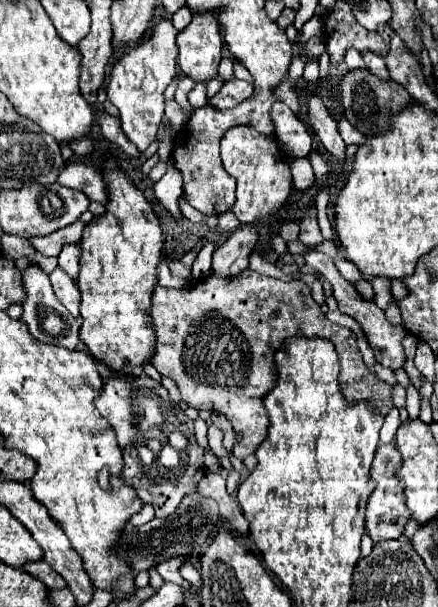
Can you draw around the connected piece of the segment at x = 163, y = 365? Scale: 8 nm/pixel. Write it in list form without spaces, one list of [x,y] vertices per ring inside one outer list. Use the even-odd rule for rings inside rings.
[[[247,269],[233,279],[209,275],[191,289],[175,291],[157,285],[151,317],[157,333],[151,365],[177,383],[189,407],[221,413],[233,423],[239,433],[233,455],[239,459],[255,453],[257,445],[265,441],[269,415],[261,397],[277,381],[273,377],[273,353],[277,353],[281,341],[297,335],[299,329],[305,337],[327,337],[333,341],[339,355],[339,381],[345,401],[351,405],[369,401],[383,417],[395,407],[391,387],[363,363],[355,333],[331,323],[303,281],[285,283]]]

